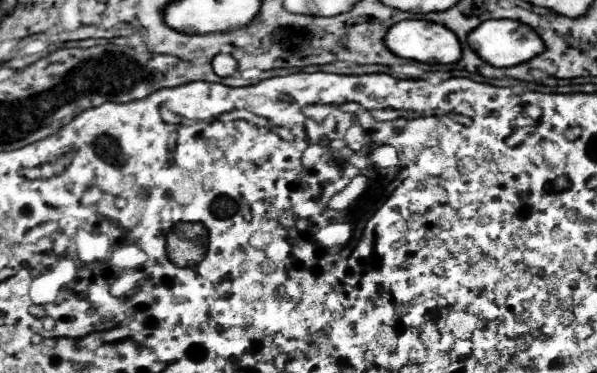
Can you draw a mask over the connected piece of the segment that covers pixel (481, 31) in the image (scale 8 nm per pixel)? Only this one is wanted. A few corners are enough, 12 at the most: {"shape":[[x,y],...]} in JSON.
{"shape":[[489,19],[469,33],[493,67],[515,67],[545,51],[525,23]]}

